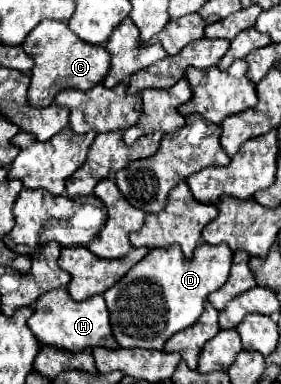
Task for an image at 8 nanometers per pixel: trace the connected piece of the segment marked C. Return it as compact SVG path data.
M44 19L44 23L40 23L40 27L36 27L36 31L30 31L28 39L22 43L24 51L28 55L34 57L34 69L32 73L32 81L30 81L30 89L28 89L28 99L32 103L32 107L48 107L54 103L54 97L58 91L62 89L80 89L80 91L88 91L94 85L98 85L108 69L110 69L110 53L106 51L104 45L90 45L90 43L82 43L80 37L76 37L68 23L64 21L52 21L52 19Z

